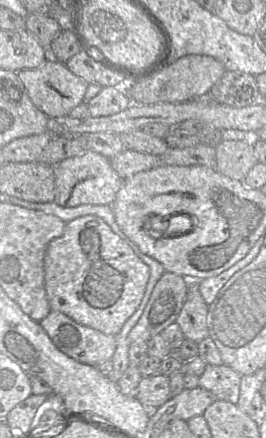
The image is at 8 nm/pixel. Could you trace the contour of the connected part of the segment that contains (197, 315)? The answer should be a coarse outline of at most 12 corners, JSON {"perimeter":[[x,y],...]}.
{"perimeter":[[190,281],[176,320],[185,338],[210,336],[209,305]]}

